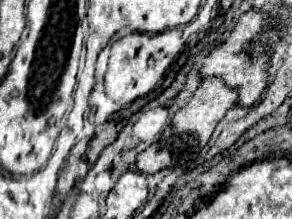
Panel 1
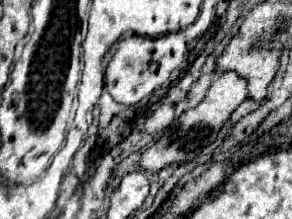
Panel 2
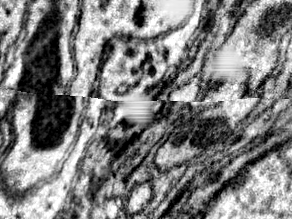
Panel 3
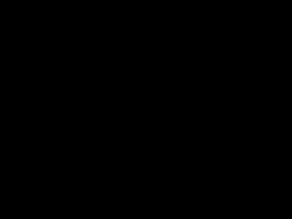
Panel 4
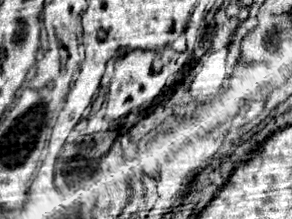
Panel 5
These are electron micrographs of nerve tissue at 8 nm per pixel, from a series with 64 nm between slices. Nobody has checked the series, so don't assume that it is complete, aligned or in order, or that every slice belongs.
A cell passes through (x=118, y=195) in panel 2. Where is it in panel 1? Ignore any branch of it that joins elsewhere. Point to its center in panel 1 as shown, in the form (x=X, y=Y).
(x=131, y=193)

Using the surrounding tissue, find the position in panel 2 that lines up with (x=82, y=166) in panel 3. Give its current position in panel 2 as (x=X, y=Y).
(x=72, y=166)

